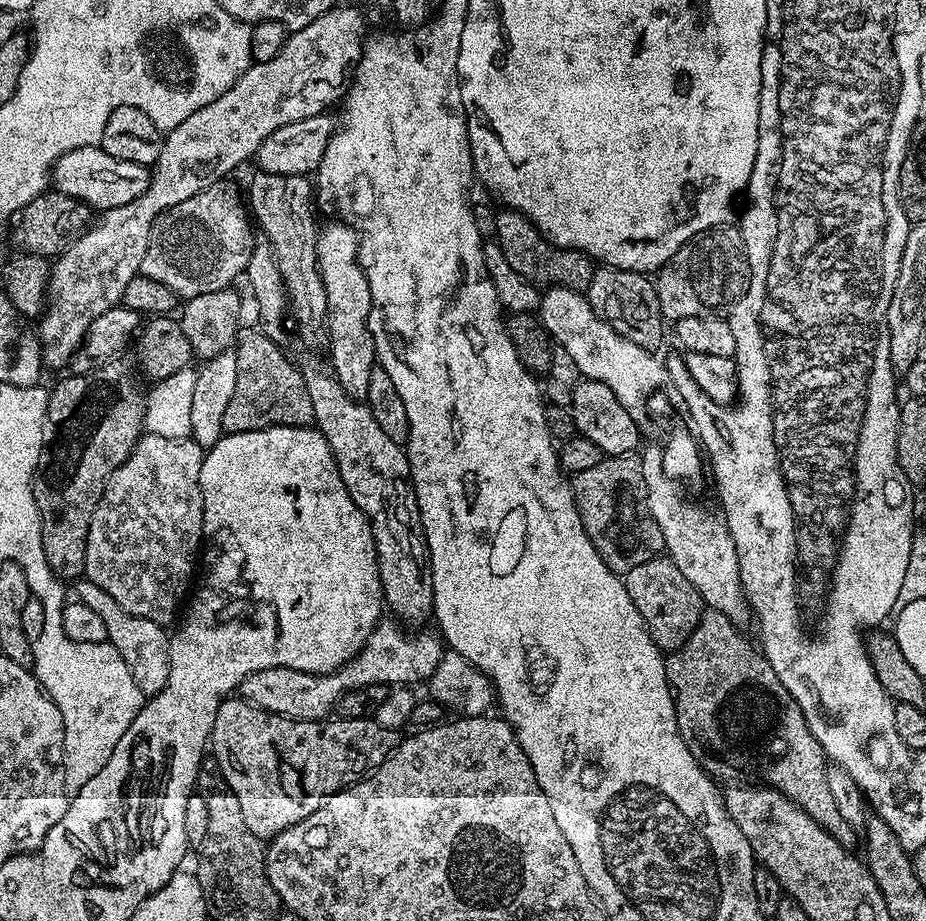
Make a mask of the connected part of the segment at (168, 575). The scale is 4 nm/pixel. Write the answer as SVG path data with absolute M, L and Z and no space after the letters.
M144 434L141 435L140 441L134 446L130 458L126 458L126 462L122 462L122 466L118 466L114 470L114 474L110 474L110 478L106 482L102 498L94 510L94 518L90 518L90 530L86 538L86 566L84 567L84 576L85 579L94 582L99 589L104 590L110 598L114 599L114 602L117 602L118 606L122 607L122 610L126 610L131 616L145 617L147 621L152 621L161 626L168 626L168 623L171 625L175 621L174 616L179 606L181 609L187 597L187 590L189 593L192 584L190 580L195 564L197 567L198 553L201 551L202 541L204 540L204 503L202 502L202 490L200 489L200 471L202 470L204 454L205 449L201 448L191 438L175 440L174 438L162 438L161 436Z

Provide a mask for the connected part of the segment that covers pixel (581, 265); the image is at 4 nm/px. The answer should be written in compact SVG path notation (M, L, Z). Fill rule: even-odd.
M500 210L496 216L495 243L500 245L502 254L506 254L506 262L522 274L532 284L541 289L569 288L575 292L585 293L590 286L594 271L594 261L585 252L573 248L560 248L552 244L543 234L529 222L521 212Z

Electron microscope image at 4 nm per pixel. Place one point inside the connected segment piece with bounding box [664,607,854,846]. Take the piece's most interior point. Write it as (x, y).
(736, 715)

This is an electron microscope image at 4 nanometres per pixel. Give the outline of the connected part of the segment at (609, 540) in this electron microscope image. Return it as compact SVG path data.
M629 454L627 456L604 456L598 466L590 466L590 470L582 470L571 477L574 502L578 506L578 514L582 518L582 526L602 562L610 566L610 570L623 574L634 570L634 566L642 566L642 562L650 562L655 556L664 552L664 539L662 530L658 530L658 522L648 509L648 491L642 478L640 456Z

